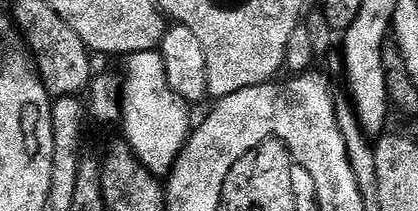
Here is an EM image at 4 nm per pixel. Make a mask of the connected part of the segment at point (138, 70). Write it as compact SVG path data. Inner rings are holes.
M157 51L135 53L124 60L125 71L121 80L121 122L125 127L124 142L129 144L134 157L151 174L168 176L173 169L173 160L180 155L191 134L189 123L190 104L171 89L167 71Z

